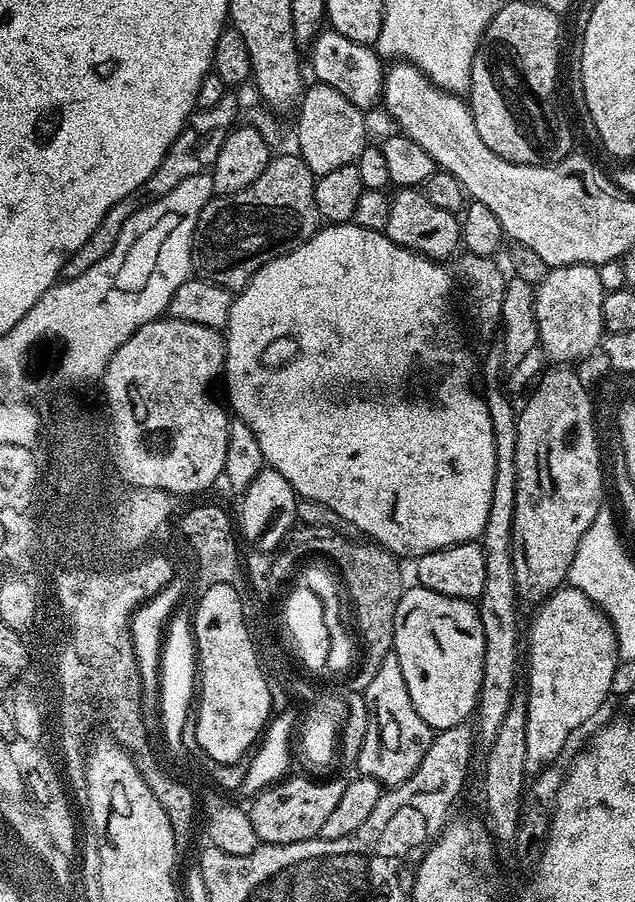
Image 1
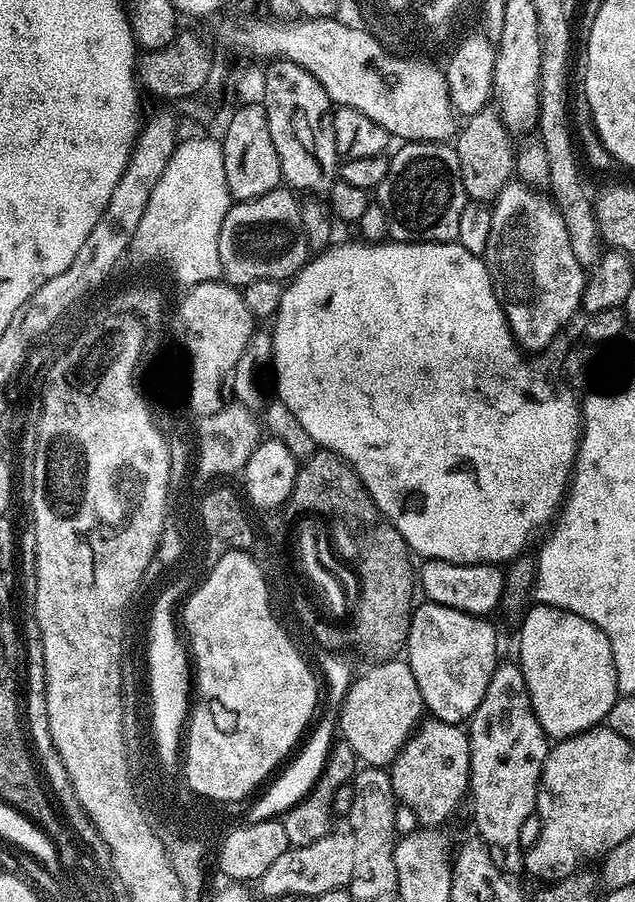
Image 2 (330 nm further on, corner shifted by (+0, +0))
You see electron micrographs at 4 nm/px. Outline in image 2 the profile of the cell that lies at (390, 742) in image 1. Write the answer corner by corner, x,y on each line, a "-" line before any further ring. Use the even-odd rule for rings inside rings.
428,718
428,721
425,719
423,723
419,725
412,732
408,740
405,742
404,747
401,749
399,753
395,756
394,761
392,761
390,765
390,775
392,777
392,785
394,786
394,794
396,795
397,801
401,805
409,807
410,810
414,812
417,816
419,823
424,826
440,826
440,823
443,822
444,819
447,818
448,815
451,814
452,811
455,810
456,807
460,804
460,799
465,799
466,793
469,791
468,786
468,771
470,770
470,746
468,745
468,734
467,731
459,724
447,724
446,722
442,722
441,720
435,718

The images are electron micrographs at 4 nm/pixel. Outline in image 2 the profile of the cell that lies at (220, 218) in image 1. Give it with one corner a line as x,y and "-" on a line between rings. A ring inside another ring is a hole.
281,186
253,200
233,203
220,223
218,258
223,279
233,286
243,286
259,280
281,282
291,280
310,259
310,249
306,230
302,226
302,210
297,193

